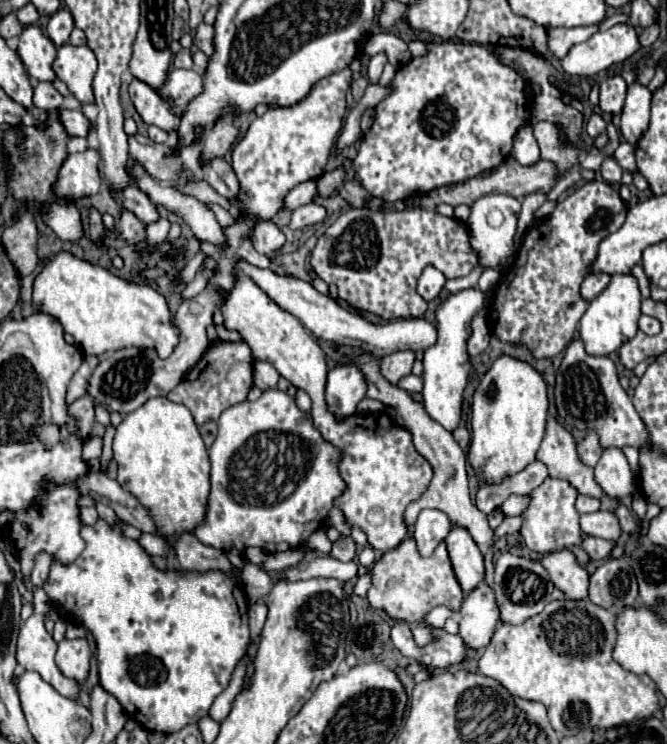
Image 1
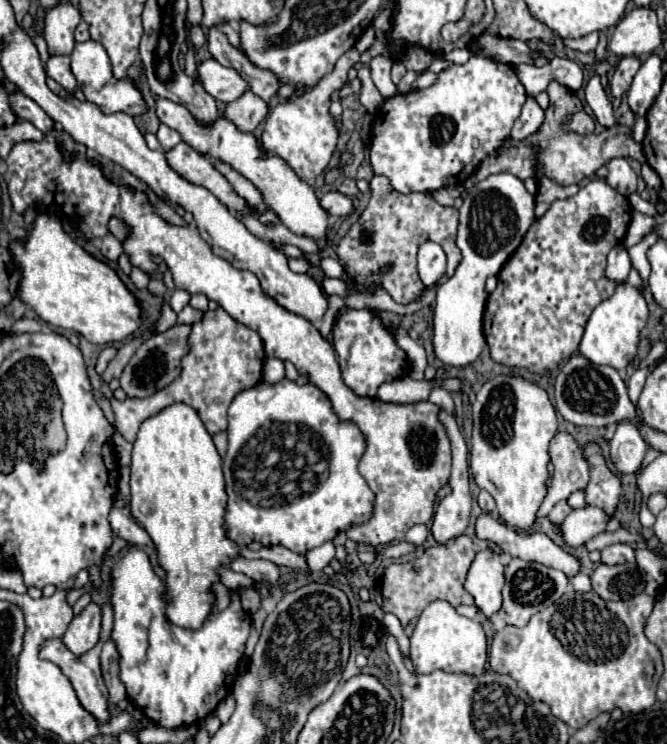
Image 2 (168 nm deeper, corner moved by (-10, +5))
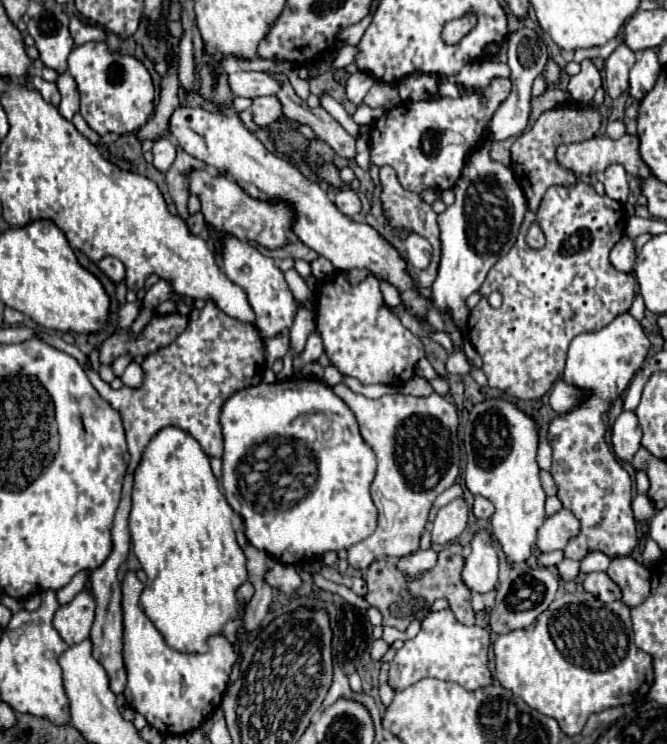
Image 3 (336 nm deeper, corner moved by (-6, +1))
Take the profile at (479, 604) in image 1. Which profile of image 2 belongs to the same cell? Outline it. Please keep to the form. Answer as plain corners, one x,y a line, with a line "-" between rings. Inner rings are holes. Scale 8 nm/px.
492,550
478,552
464,588
474,596
476,608
490,620
502,608
502,586
504,586
504,566
500,556

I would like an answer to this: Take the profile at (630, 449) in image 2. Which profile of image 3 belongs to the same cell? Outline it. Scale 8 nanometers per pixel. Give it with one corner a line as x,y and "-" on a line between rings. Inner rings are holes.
624,410
612,426
612,448
618,460
630,462
632,454
636,454
636,450
640,448
640,440
642,440
642,430
636,414

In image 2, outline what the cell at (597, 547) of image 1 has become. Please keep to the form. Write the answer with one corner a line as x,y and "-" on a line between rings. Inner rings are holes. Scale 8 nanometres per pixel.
610,544
602,550
604,564
620,564
620,562
634,562
634,548
628,544

